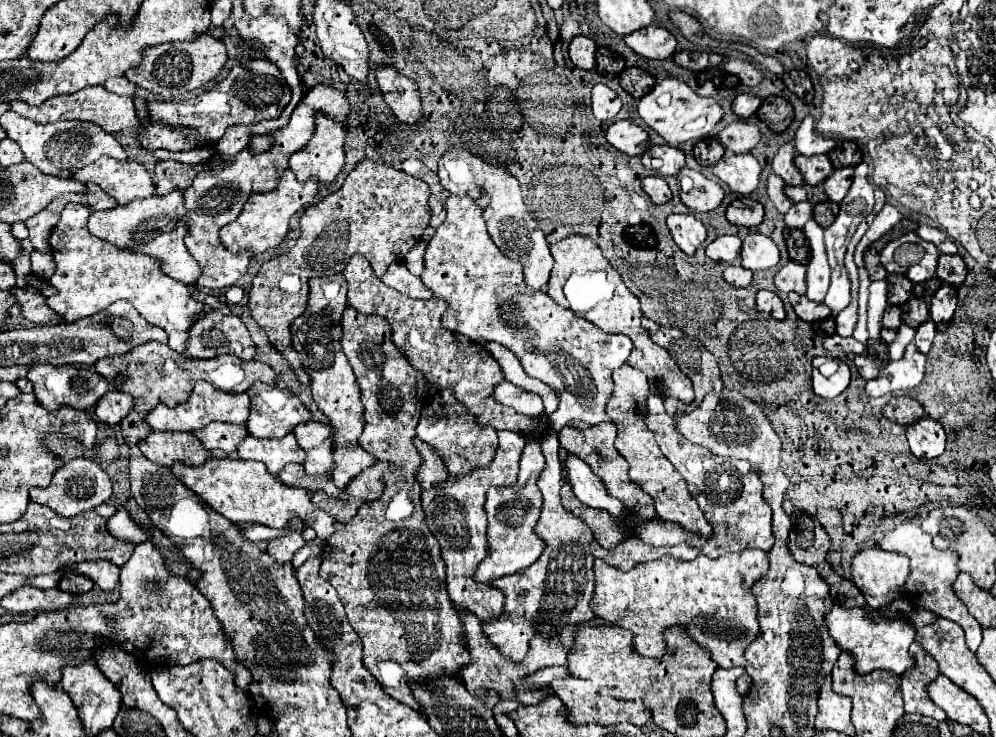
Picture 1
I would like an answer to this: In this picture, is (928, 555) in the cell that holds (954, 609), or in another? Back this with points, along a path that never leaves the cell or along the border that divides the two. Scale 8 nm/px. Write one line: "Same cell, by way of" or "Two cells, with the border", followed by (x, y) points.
Same cell, by way of (942, 587)

